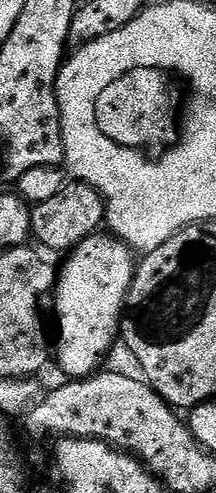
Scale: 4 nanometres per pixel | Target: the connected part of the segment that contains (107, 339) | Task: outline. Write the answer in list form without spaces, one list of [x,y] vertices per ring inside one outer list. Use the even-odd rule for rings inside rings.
[[[115,236],[88,237],[81,245],[67,254],[64,266],[59,266],[58,280],[54,290],[56,309],[60,312],[60,369],[68,379],[90,377],[101,368],[104,356],[112,349],[122,333],[124,306],[128,303],[128,292],[136,277],[137,258],[133,250]]]

